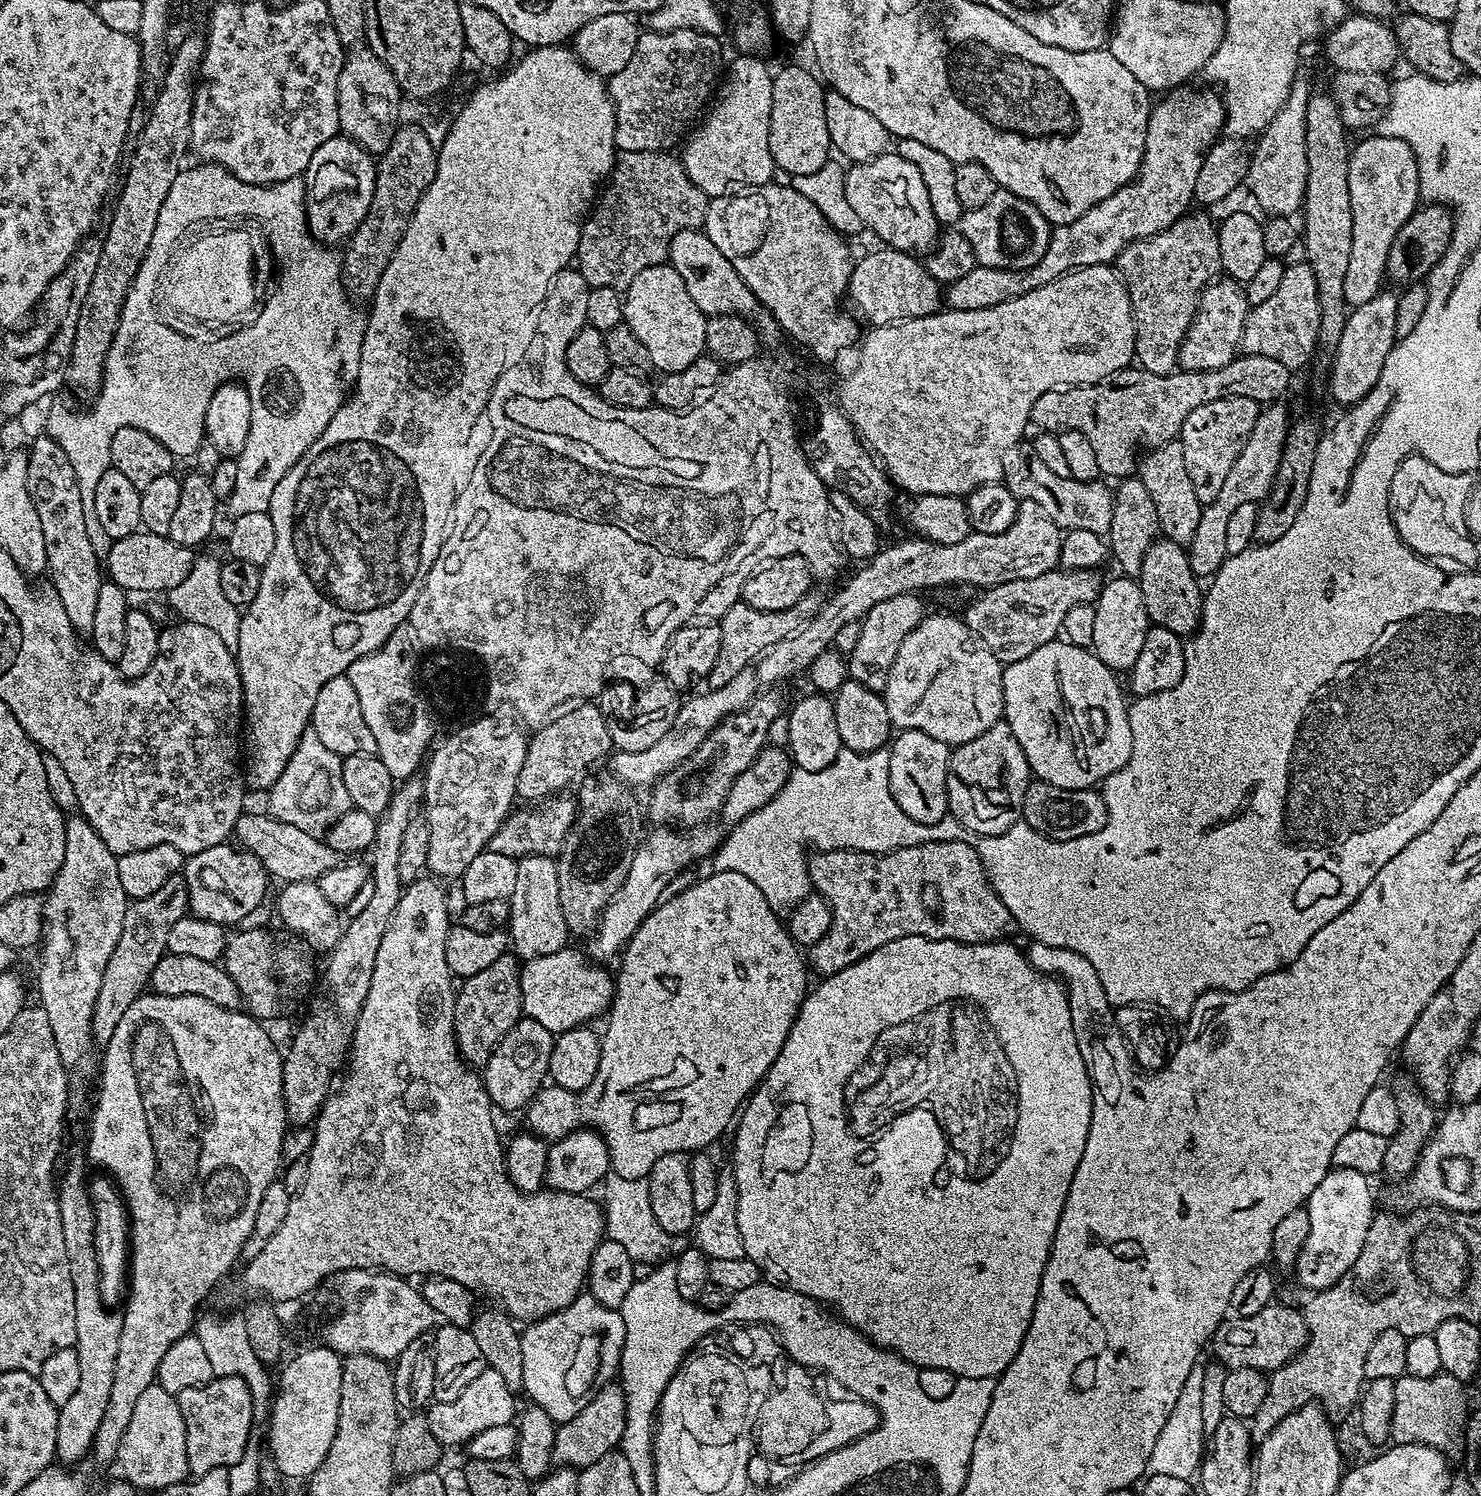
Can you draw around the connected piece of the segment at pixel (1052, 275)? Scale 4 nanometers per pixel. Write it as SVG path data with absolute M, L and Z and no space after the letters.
M1178 87L1169 91L1163 97L1165 100L1157 99L1153 103L1152 111L1148 114L1146 146L1140 172L1135 180L1114 190L1110 198L1102 198L1102 202L1090 206L1082 218L1074 218L1074 222L1069 224L1055 225L1048 233L1046 252L1033 268L1015 272L977 264L970 274L962 274L962 278L947 285L947 307L957 312L998 306L1038 286L1046 286L1046 282L1062 278L1073 268L1111 265L1130 242L1145 240L1178 222L1193 203L1198 172L1212 145L1224 132L1226 115L1219 91L1199 92L1190 87Z

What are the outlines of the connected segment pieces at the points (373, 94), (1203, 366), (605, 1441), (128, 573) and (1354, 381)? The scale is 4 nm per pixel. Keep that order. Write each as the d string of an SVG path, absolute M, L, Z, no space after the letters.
M356 46L345 55L338 78L338 122L343 135L357 140L367 152L384 153L401 123L400 100L402 93L394 74L371 48Z
M1227 278L1213 279L1201 294L1200 304L1196 307L1194 318L1180 344L1179 367L1186 372L1218 370L1218 366L1226 366L1231 360L1235 360L1249 311L1247 294L1237 281Z
M616 1382L607 1384L589 1404L581 1407L580 1413L575 1418L557 1427L552 1451L553 1465L579 1470L590 1466L590 1462L598 1462L598 1458L602 1458L602 1454L619 1449L622 1430L625 1426L624 1389Z
M137 530L126 538L118 538L112 542L106 557L106 576L111 583L122 586L129 594L166 594L172 587L185 581L197 559L197 553L193 549L175 544L168 536Z
M1382 290L1365 304L1357 303L1348 313L1346 330L1342 330L1330 373L1330 396L1332 392L1333 398L1343 406L1357 404L1374 390L1374 382L1378 382L1378 374L1382 374L1382 366L1396 345L1397 293L1388 291Z

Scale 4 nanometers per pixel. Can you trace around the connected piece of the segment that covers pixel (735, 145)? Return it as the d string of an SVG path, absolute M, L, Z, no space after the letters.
M740 54L732 65L727 65L722 76L722 83L715 89L714 99L710 107L703 113L702 119L691 129L686 143L683 145L682 163L684 173L690 182L708 195L723 196L729 191L731 184L736 186L755 186L767 184L773 179L772 172L777 171L774 158L770 154L770 110L772 109L773 69L768 69L756 54Z

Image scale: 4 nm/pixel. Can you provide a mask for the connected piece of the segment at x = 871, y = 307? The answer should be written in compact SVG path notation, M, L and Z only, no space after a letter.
M880 246L877 252L868 252L852 266L852 277L848 279L847 303L852 303L855 315L869 325L892 324L896 320L909 320L933 316L942 308L942 285L930 275L927 267L920 264L911 252L900 252L897 248Z

